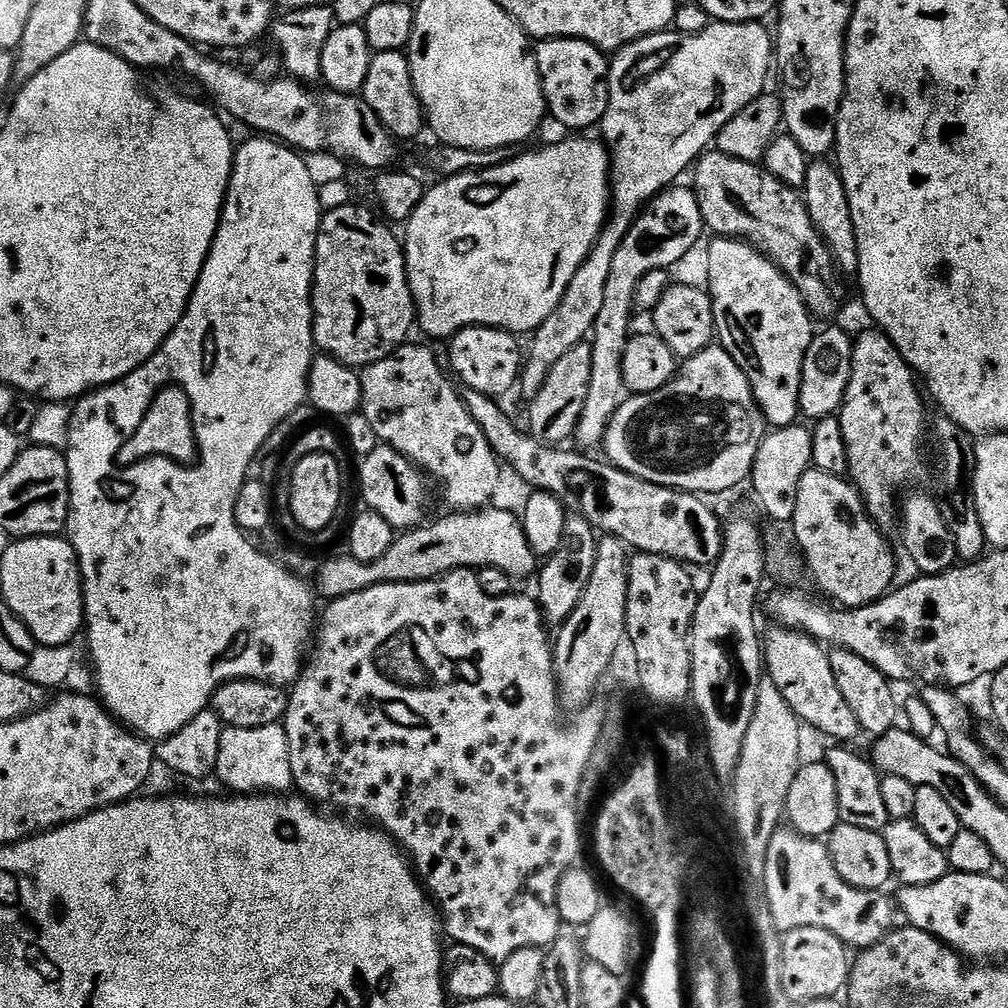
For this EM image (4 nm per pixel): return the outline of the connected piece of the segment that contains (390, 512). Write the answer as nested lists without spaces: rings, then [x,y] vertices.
[[[377,446],[359,463],[360,492],[368,503],[365,505],[371,511],[386,518],[386,522],[390,522],[394,530],[411,530],[425,523],[424,491],[427,490],[429,481],[421,469],[417,468],[412,461],[407,460],[401,452],[387,446]]]

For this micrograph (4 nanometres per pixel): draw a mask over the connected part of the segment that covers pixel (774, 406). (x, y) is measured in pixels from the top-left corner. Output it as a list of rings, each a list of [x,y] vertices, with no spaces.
[[[716,238],[708,248],[708,285],[714,336],[744,372],[755,407],[769,429],[791,428],[800,411],[804,352],[813,342],[813,319],[778,265],[739,238]]]

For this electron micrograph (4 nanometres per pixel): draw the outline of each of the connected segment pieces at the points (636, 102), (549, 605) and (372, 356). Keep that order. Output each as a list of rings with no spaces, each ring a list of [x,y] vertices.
[[[712,22],[709,23],[708,28],[706,30],[702,30],[701,32],[699,32],[698,34],[694,34],[693,36],[685,36],[675,30],[655,32],[654,34],[650,34],[649,36],[643,36],[643,38],[641,38],[640,40],[630,42],[624,48],[619,49],[619,51],[617,51],[615,55],[611,57],[610,63],[608,65],[608,105],[606,106],[606,114],[604,115],[604,119],[601,120],[598,125],[598,132],[601,132],[601,134],[599,133],[599,135],[602,137],[603,143],[607,147],[608,155],[610,157],[610,212],[612,217],[607,221],[607,223],[605,223],[604,227],[601,228],[600,236],[598,237],[598,239],[596,239],[596,245],[592,247],[592,249],[590,250],[590,254],[582,262],[582,266],[578,266],[578,274],[574,274],[574,278],[570,278],[570,286],[566,286],[566,294],[562,294],[562,302],[558,302],[558,306],[554,310],[554,314],[550,314],[550,318],[546,318],[546,322],[542,322],[542,326],[538,326],[536,328],[536,331],[531,333],[529,340],[532,341],[530,341],[528,344],[528,352],[526,348],[526,355],[523,357],[522,367],[520,369],[520,374],[518,377],[518,392],[521,392],[521,394],[525,396],[525,401],[531,402],[531,400],[536,397],[536,395],[538,394],[538,390],[542,386],[542,382],[546,382],[546,378],[550,374],[550,370],[554,370],[554,366],[565,356],[565,354],[567,354],[569,350],[574,350],[574,346],[578,346],[579,344],[585,343],[585,341],[587,341],[589,337],[591,337],[592,328],[593,326],[595,326],[596,319],[598,318],[598,310],[602,310],[602,298],[606,298],[606,277],[610,275],[610,265],[614,262],[614,254],[618,250],[618,246],[622,242],[622,238],[628,233],[628,229],[632,227],[633,220],[636,219],[638,213],[641,211],[641,209],[643,209],[644,205],[647,204],[653,196],[663,192],[665,188],[675,185],[677,181],[679,181],[676,179],[678,179],[679,176],[687,170],[687,168],[689,171],[689,169],[691,169],[693,165],[695,165],[696,161],[699,160],[705,152],[709,151],[710,145],[713,143],[713,141],[715,141],[717,134],[722,130],[722,126],[726,126],[726,122],[730,122],[730,118],[734,118],[735,116],[737,116],[743,108],[745,108],[750,102],[754,102],[756,99],[759,98],[759,96],[765,95],[766,88],[764,88],[764,83],[766,83],[768,80],[768,67],[771,69],[774,64],[774,36],[773,33],[769,31],[769,29],[767,32],[767,30],[763,28],[764,26],[765,25],[760,22],[749,22],[747,24],[726,24],[723,22]]]
[[[576,514],[574,518],[565,519],[564,537],[558,546],[558,550],[553,556],[547,557],[539,569],[540,576],[540,596],[538,603],[541,613],[549,625],[563,625],[564,621],[571,616],[572,611],[578,606],[578,602],[584,597],[586,586],[590,582],[592,572],[596,569],[596,549],[597,529],[592,527],[589,520]]]
[[[346,203],[340,209],[325,211],[320,217],[320,232],[316,235],[316,265],[312,275],[312,333],[316,339],[316,347],[325,356],[333,356],[335,360],[341,360],[349,368],[363,370],[368,365],[386,358],[397,348],[404,347],[409,339],[408,331],[414,328],[414,305],[412,303],[412,291],[408,285],[408,274],[404,271],[404,250],[401,241],[391,232],[393,229],[387,223],[376,224],[376,220],[364,208],[352,208],[351,203]]]

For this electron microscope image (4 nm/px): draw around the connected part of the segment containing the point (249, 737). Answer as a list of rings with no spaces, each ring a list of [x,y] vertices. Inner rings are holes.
[[[279,723],[260,727],[225,727],[219,739],[214,776],[238,794],[289,791],[293,787],[293,771],[290,770],[289,743],[284,726]]]

